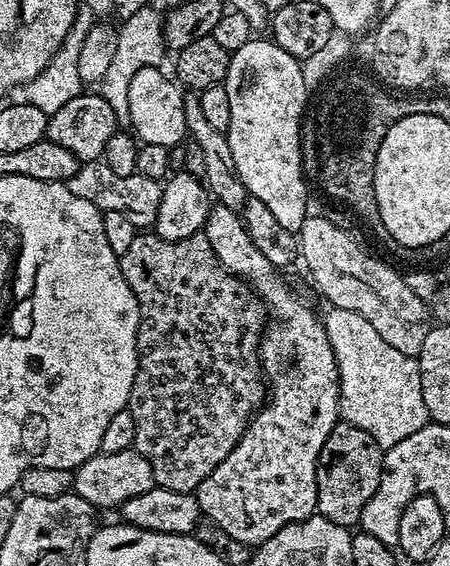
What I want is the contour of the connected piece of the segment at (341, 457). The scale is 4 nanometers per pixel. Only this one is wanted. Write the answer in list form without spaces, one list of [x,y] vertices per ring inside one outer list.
[[[338,423],[320,450],[316,470],[317,515],[336,522],[341,528],[353,529],[361,521],[372,494],[376,494],[376,486],[380,486],[383,455],[384,449],[372,434],[352,424]]]

